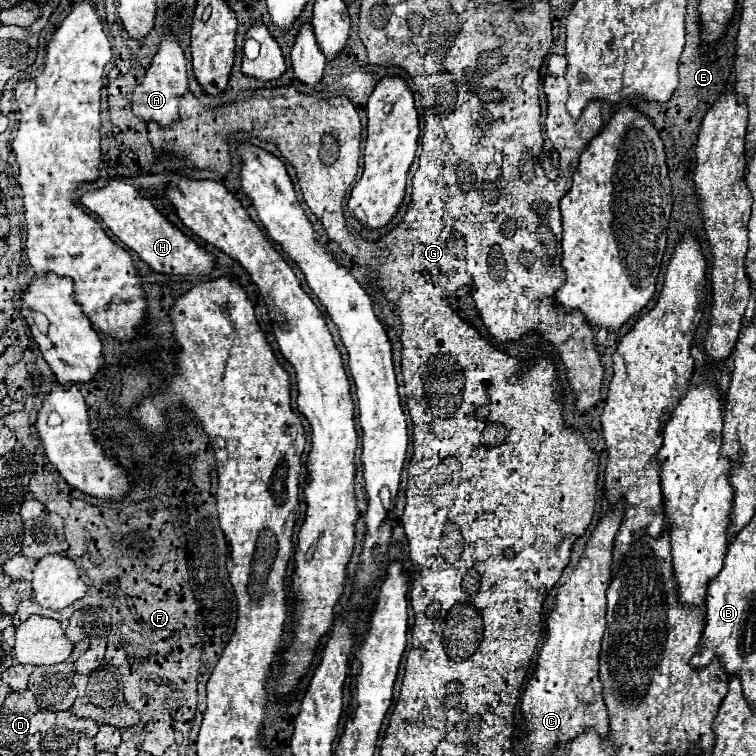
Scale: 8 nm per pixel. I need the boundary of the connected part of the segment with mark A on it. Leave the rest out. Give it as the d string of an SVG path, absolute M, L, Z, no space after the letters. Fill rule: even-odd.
M163 36L157 54L153 56L151 66L145 72L145 80L133 90L133 114L149 124L155 122L159 126L171 126L179 120L177 100L187 92L187 70L185 70L185 56L175 36Z

